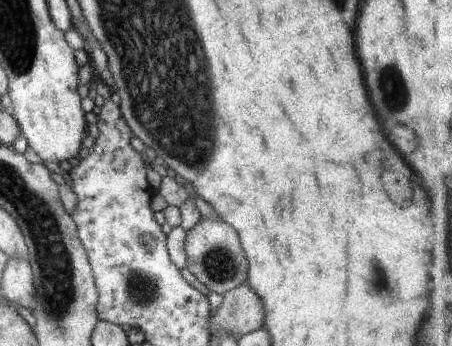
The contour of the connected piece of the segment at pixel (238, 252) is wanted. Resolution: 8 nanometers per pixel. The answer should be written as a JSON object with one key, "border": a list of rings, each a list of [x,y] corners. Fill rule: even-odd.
{"border":[[[201,218],[196,226],[186,233],[187,269],[210,291],[224,294],[246,283],[248,260],[240,246],[240,238],[232,226],[224,220]]]}

